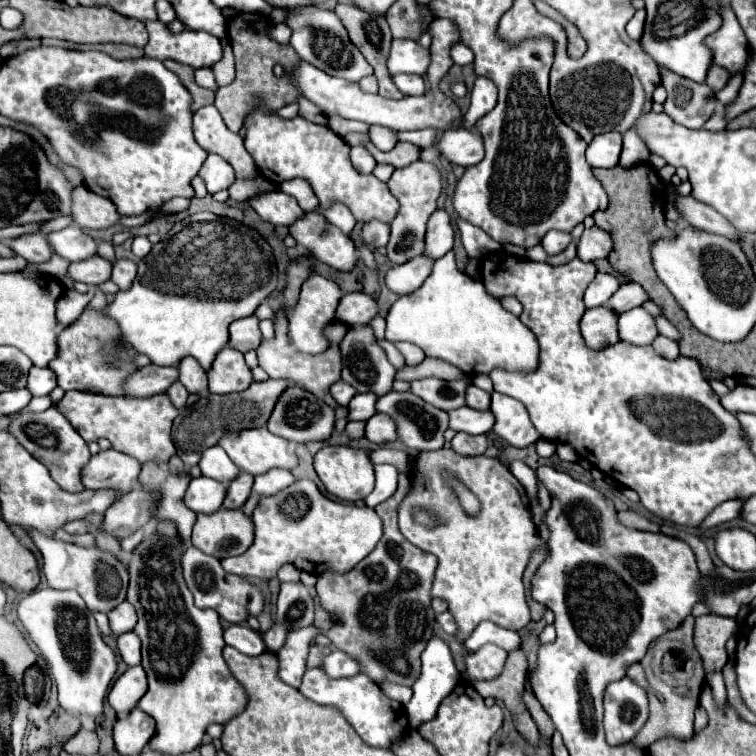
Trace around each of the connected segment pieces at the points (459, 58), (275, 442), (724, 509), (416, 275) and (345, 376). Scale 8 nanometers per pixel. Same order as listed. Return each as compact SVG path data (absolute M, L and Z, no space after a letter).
M456 44L456 46L452 46L452 60L454 60L454 64L462 64L462 66L472 64L474 52L464 44Z
M252 428L244 432L232 432L220 446L238 464L240 470L250 474L264 474L270 468L292 470L298 466L298 456L292 444L280 436L274 436L266 428Z
M728 500L724 504L720 504L718 508L714 508L714 512L702 522L702 528L712 528L712 526L718 526L722 522L728 522L732 518L738 518L740 512L742 512L742 506L744 506L744 500Z
M416 256L412 260L408 260L406 264L394 266L392 270L388 270L386 274L386 284L392 292L404 296L410 294L414 290L418 290L422 286L422 282L430 276L434 266L434 258L430 256Z
M370 324L350 326L344 340L340 342L340 352L342 352L342 380L346 384L352 384L358 392L376 392L378 396L384 396L386 392L392 390L396 370L388 362L386 352L378 346L378 340Z

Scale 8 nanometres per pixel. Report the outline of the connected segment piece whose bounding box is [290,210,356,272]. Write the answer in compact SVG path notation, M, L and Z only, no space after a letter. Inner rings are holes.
M318 210L306 212L302 218L298 218L290 226L290 234L298 240L298 244L306 246L320 262L324 262L324 264L328 264L328 266L332 266L336 270L348 272L356 264L356 248L354 248L354 242L350 240L350 236L340 232L334 224L328 224L328 220Z

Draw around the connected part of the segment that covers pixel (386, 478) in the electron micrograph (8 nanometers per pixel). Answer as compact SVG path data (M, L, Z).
M382 464L376 466L376 488L372 490L372 494L364 500L366 506L374 508L380 502L388 500L394 492L396 492L396 482L398 482L398 470L392 464Z

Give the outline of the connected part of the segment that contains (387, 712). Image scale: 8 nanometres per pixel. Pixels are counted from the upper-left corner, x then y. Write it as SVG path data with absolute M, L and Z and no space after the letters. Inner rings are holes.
M310 668L302 678L300 692L316 704L340 708L340 714L358 732L358 736L370 746L390 748L394 740L402 736L402 732L406 732L408 718L404 706L396 704L396 700L388 700L388 696L380 692L378 684L374 684L366 674L356 674L352 678L330 678L322 668Z

